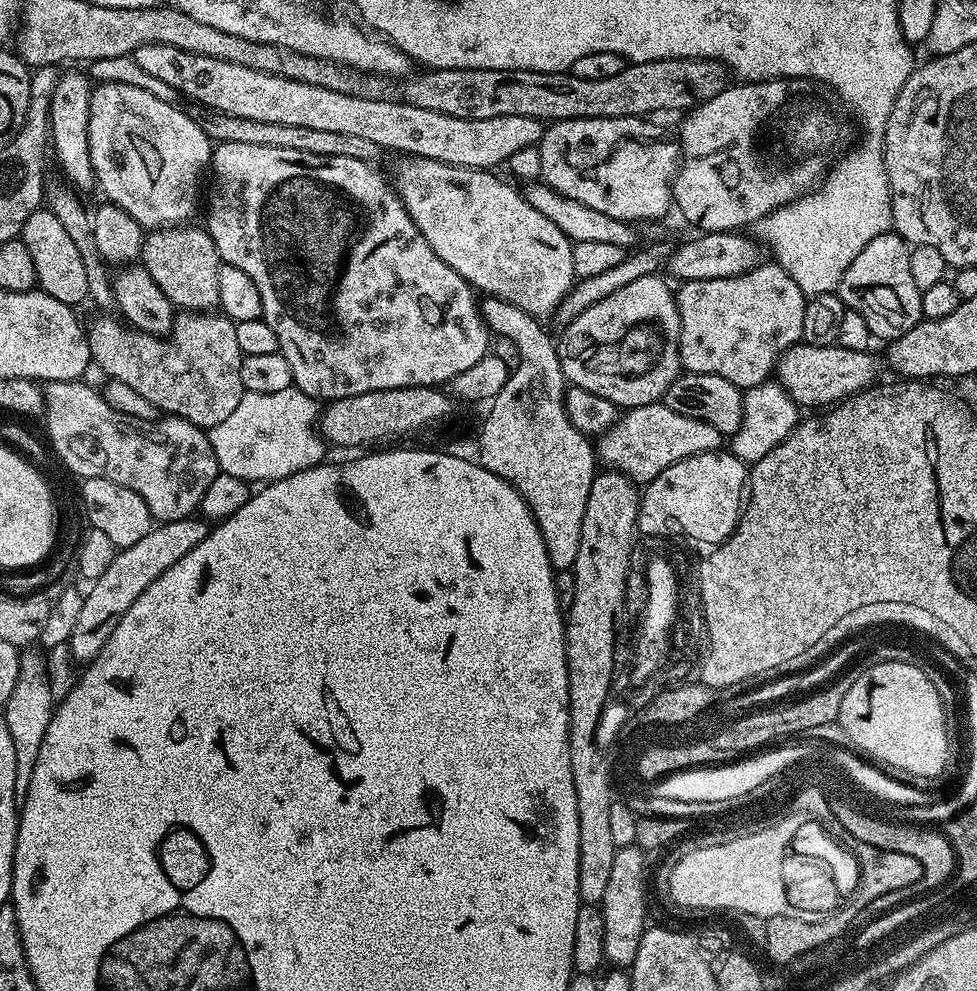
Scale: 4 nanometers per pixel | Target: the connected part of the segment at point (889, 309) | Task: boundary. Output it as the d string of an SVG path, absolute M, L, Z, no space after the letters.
M889 230L878 234L874 242L866 242L862 254L858 254L858 258L850 262L846 274L842 274L838 295L845 309L862 314L877 341L897 340L902 334L914 330L924 315L921 290L910 271L911 253L908 243L895 231Z

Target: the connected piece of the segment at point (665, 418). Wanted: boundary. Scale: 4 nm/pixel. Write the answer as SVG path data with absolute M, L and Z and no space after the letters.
M662 402L627 409L610 430L606 430L598 440L598 460L613 472L629 476L632 483L643 486L650 483L666 466L682 462L694 454L714 452L721 447L722 437L710 422L698 422L670 410Z

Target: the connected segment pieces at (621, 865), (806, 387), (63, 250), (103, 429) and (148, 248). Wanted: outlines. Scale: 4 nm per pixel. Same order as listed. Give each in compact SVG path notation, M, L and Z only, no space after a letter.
M643 847L617 848L614 867L610 869L610 879L606 885L606 894L599 904L602 922L606 922L604 958L616 970L631 969L634 958L638 955L638 946L642 943L642 934L649 923L648 892L644 889L644 863L646 857Z
M801 342L793 348L787 348L780 355L774 376L784 387L786 394L790 394L790 398L794 398L794 402L801 409L824 410L877 383L876 375L880 372L880 364L872 355L871 351L846 350L839 346L810 346Z
M42 206L37 212L30 214L30 218L26 218L22 239L26 250L30 250L30 259L34 261L39 291L50 294L50 298L58 298L58 302L73 306L79 306L89 299L81 255L78 254L73 239L66 234L65 227L52 211Z
M67 380L66 382L54 382L53 384L45 383L42 388L44 403L46 405L46 417L48 416L48 436L52 439L52 448L60 455L61 462L70 471L77 472L80 478L101 476L118 486L126 486L130 490L134 490L134 494L138 494L142 498L142 502L146 502L153 521L183 520L191 517L200 507L202 494L206 494L206 490L210 490L210 482L214 482L214 478L221 473L217 449L214 447L213 441L212 444L208 441L209 433L205 429L199 428L197 424L191 424L190 421L182 419L181 416L164 414L155 420L135 420L134 418L130 418L126 414L122 414L118 410L111 408L104 401L103 395L97 389L95 392L90 385L84 383L80 380Z
M169 226L149 231L144 238L140 260L162 294L177 309L190 312L207 312L220 303L218 274L221 259L214 238L203 227Z

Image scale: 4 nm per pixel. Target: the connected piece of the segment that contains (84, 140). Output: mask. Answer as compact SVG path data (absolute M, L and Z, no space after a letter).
M61 75L52 91L52 101L48 107L48 122L50 125L50 148L54 153L54 160L60 163L64 176L73 184L73 189L93 187L96 172L92 168L90 158L90 98L93 85L89 77Z

